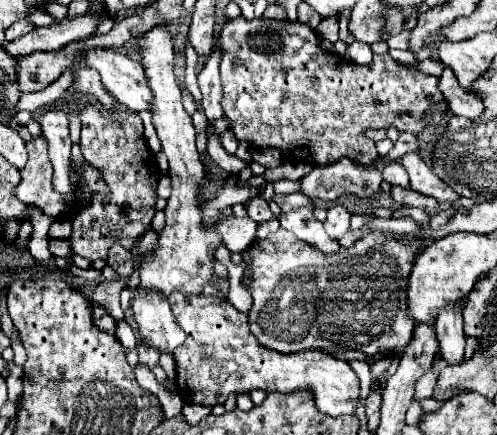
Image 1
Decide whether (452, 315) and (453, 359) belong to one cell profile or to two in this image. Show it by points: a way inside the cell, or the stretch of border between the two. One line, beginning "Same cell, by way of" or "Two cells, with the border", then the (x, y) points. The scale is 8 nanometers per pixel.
Same cell, by way of (453, 337)

